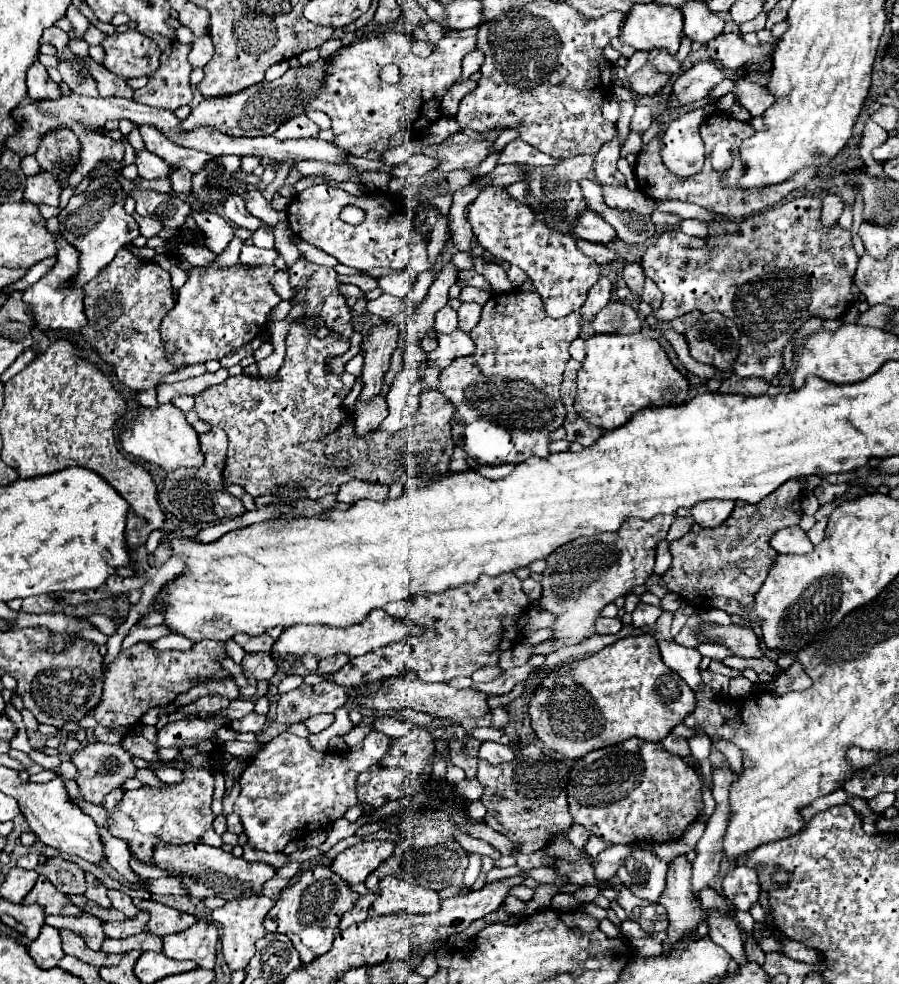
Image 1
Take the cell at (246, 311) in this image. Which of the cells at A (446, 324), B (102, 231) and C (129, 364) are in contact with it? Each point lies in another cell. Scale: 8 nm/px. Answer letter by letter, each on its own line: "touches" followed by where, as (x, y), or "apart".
A: apart
B: apart
C: touches (161, 338)

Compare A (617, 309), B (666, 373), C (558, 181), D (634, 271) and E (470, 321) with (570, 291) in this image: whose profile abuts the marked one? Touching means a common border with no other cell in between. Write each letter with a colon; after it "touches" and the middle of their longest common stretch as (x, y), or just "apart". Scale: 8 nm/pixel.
A: apart
B: apart
C: touches (545, 222)
D: apart
E: apart

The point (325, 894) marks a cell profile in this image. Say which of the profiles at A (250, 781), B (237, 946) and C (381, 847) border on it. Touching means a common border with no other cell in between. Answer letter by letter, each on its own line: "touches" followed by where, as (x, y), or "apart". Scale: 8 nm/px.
A: apart
B: touches (266, 915)
C: touches (338, 876)

